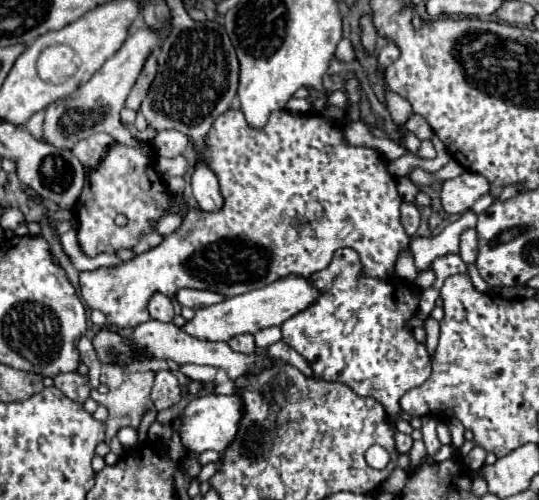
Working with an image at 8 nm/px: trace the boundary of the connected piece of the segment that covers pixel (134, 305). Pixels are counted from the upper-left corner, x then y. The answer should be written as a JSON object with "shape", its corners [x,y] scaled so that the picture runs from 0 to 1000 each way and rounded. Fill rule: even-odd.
{"shape":[[[421,218],[414,230],[406,230],[391,254],[391,278],[384,278],[380,286],[380,300],[377,302],[375,316],[378,316],[395,346],[403,350],[406,370],[410,370],[410,386],[417,394],[417,414],[403,426],[377,426],[377,422],[362,422],[351,418],[347,434],[340,438],[340,458],[328,462],[328,470],[306,470],[302,486],[273,506],[254,510],[243,522],[232,522],[224,534],[213,538],[180,538],[180,542],[161,542],[147,550],[147,574],[150,574],[150,590],[161,606],[161,614],[169,618],[184,618],[187,626],[195,626],[202,650],[213,650],[221,658],[228,654],[250,654],[258,646],[269,646],[278,640],[276,622],[273,622],[273,602],[280,598],[280,590],[288,586],[302,586],[310,594],[321,594],[332,578],[384,578],[384,582],[403,582],[410,590],[421,594],[436,594],[447,586],[458,586],[466,578],[481,578],[488,570],[499,570],[503,562],[514,562],[518,554],[532,554],[532,546],[588,546],[596,538],[603,538],[614,518],[618,506],[633,494],[651,494],[666,506],[670,514],[670,554],[692,554],[692,558],[711,558],[722,562],[733,554],[733,522],[740,502],[748,502],[759,490],[759,470],[751,466],[744,442],[740,442],[740,414],[744,414],[744,394],[737,386],[733,374],[733,358],[718,346],[711,314],[685,294],[647,294],[633,270],[633,258],[622,242],[610,242],[596,230],[566,230],[566,234],[551,234],[540,230],[532,222],[506,222],[499,230],[499,242],[492,254],[484,258],[469,258],[458,250],[455,230],[440,218]]]}

